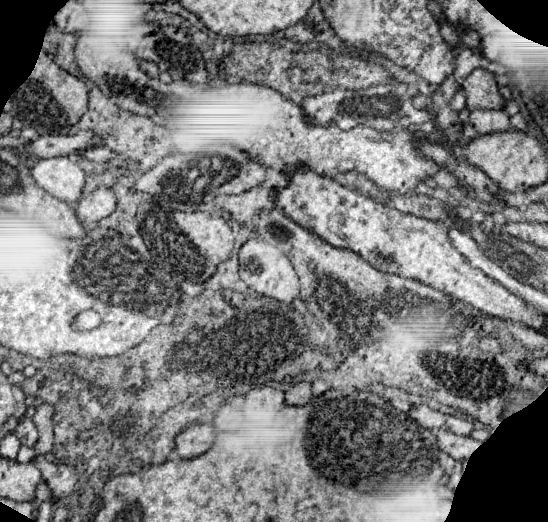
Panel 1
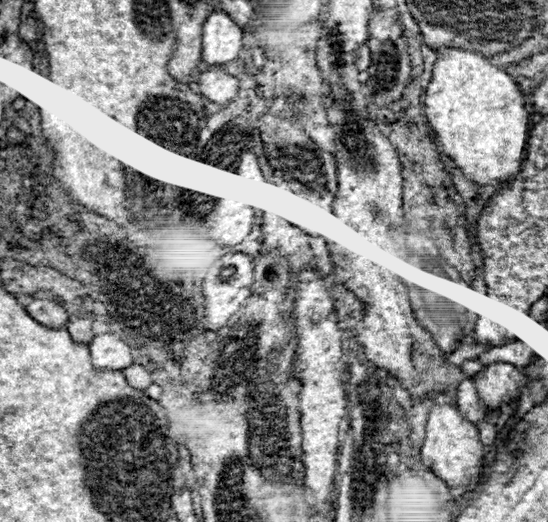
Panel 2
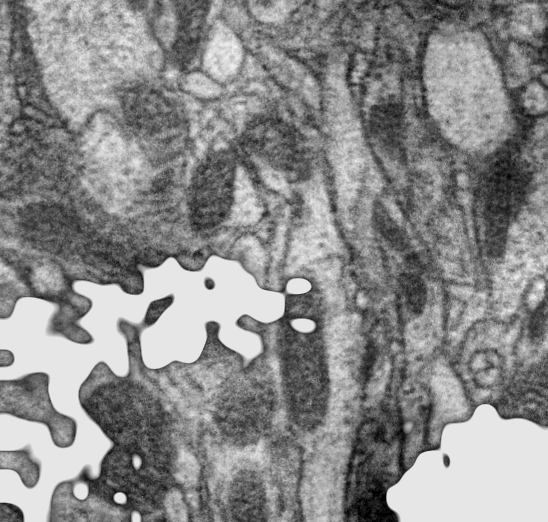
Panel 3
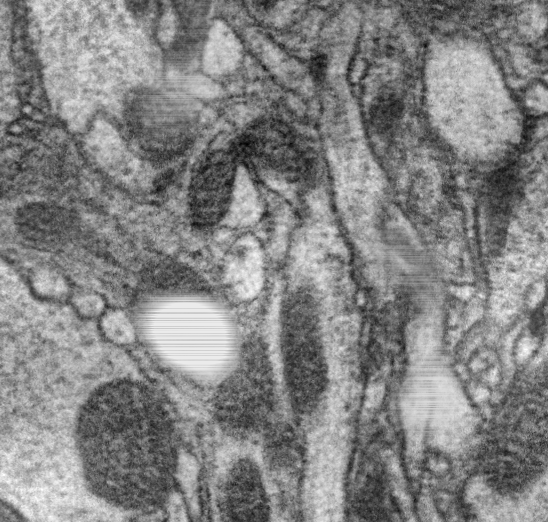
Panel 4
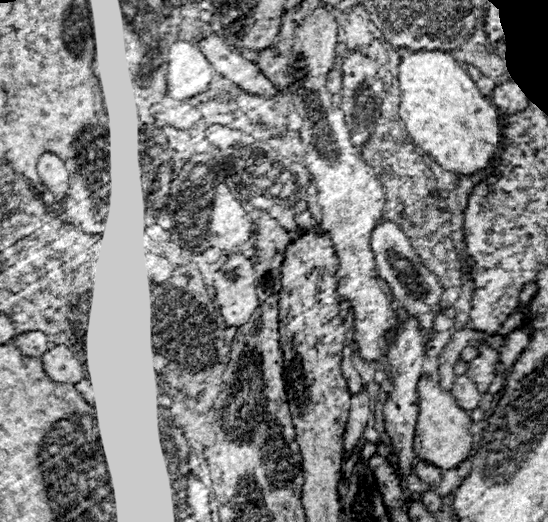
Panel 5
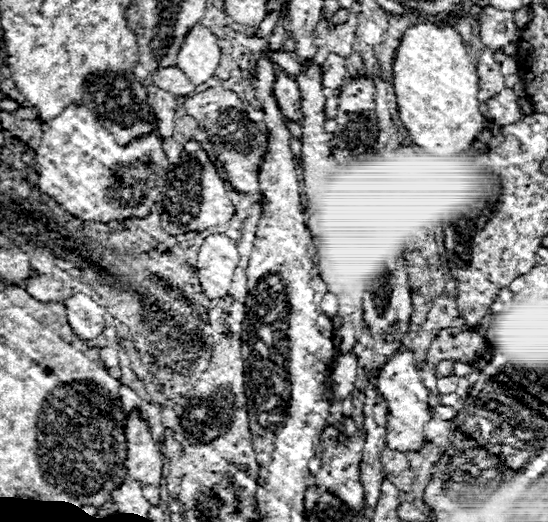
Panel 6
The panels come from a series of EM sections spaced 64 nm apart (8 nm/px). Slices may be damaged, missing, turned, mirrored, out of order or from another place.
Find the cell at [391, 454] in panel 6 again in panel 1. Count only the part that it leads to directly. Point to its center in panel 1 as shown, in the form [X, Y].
[542, 192]

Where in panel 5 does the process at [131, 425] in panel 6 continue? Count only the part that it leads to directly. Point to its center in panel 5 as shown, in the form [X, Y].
[198, 494]

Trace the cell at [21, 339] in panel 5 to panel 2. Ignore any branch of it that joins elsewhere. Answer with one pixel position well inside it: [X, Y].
[81, 330]

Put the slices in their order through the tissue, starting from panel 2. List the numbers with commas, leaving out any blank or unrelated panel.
2, 1, 5, 4, 3, 6

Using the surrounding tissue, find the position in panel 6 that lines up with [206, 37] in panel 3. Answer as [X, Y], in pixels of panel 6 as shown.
[181, 35]

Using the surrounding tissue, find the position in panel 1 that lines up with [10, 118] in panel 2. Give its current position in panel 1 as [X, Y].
[14, 380]

